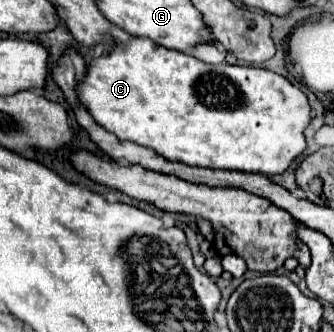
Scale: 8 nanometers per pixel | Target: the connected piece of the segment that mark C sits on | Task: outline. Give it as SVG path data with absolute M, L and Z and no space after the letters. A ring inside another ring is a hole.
M132 38L130 42L122 44L116 42L114 48L100 58L94 58L92 64L88 66L86 72L86 80L80 82L80 102L88 108L88 112L92 114L92 118L106 128L108 132L112 132L118 140L122 142L134 142L140 144L144 148L154 150L158 156L170 160L170 162L182 162L188 166L198 166L198 168L210 168L210 170L236 170L236 172L256 172L256 174L264 174L264 176L274 176L274 174L284 174L290 164L306 150L306 136L304 130L310 126L312 122L312 108L310 102L306 98L306 94L296 88L294 84L290 84L284 76L274 74L270 70L264 68L256 68L256 66L230 66L230 64L206 64L190 54L178 52L178 50L168 50L164 46L154 44L152 40L146 38Z

